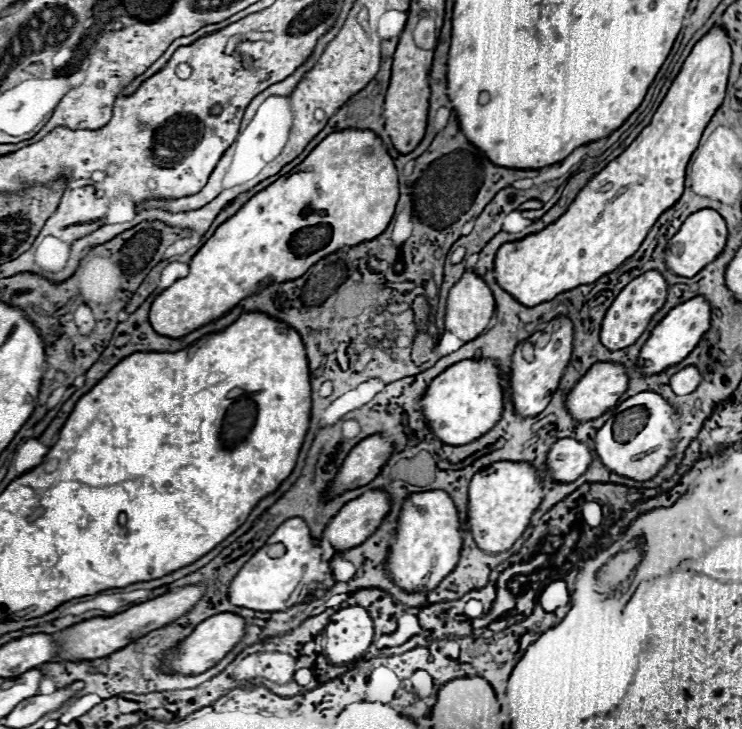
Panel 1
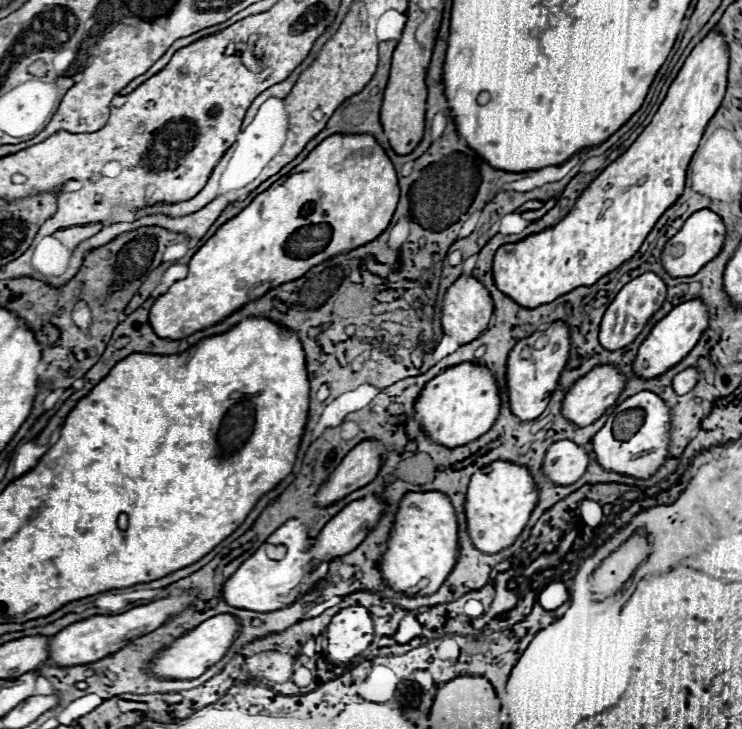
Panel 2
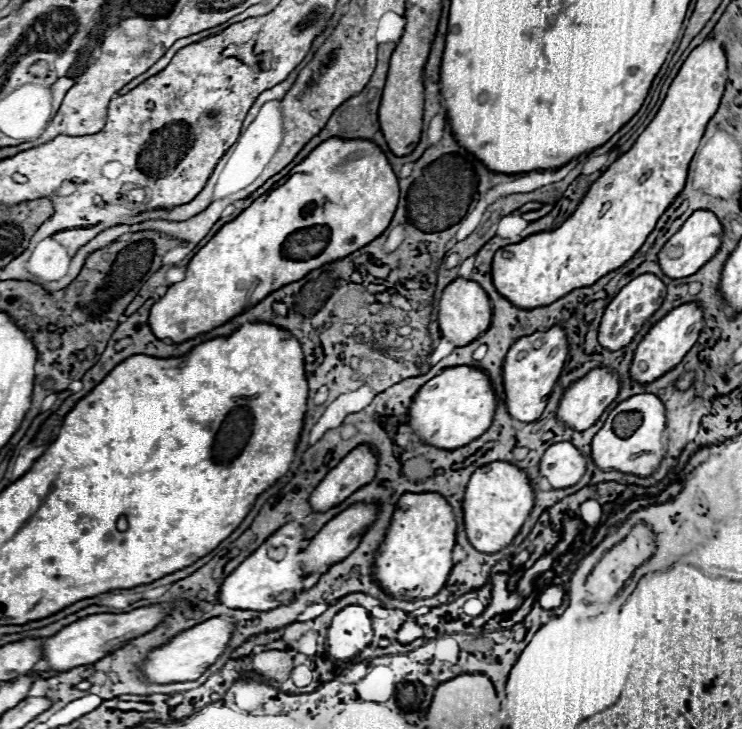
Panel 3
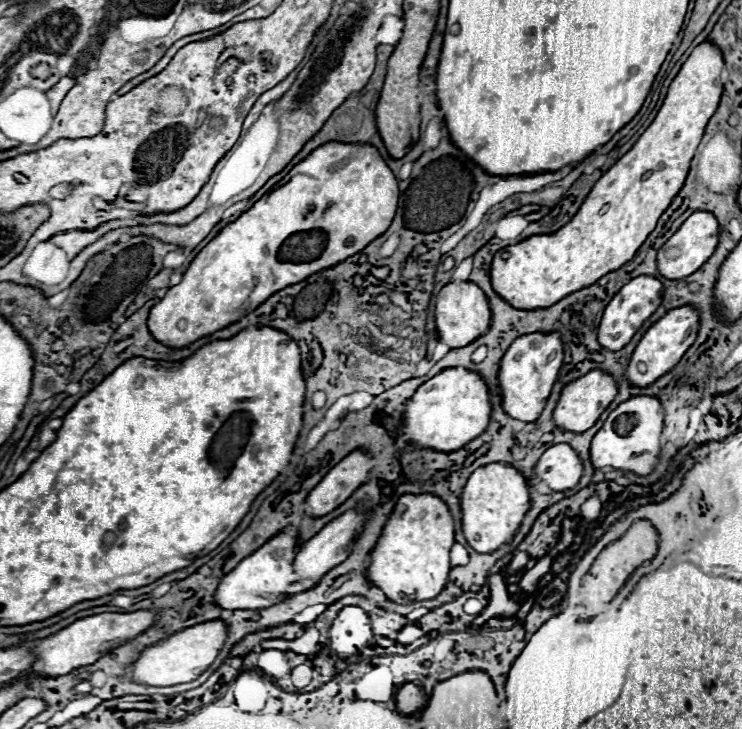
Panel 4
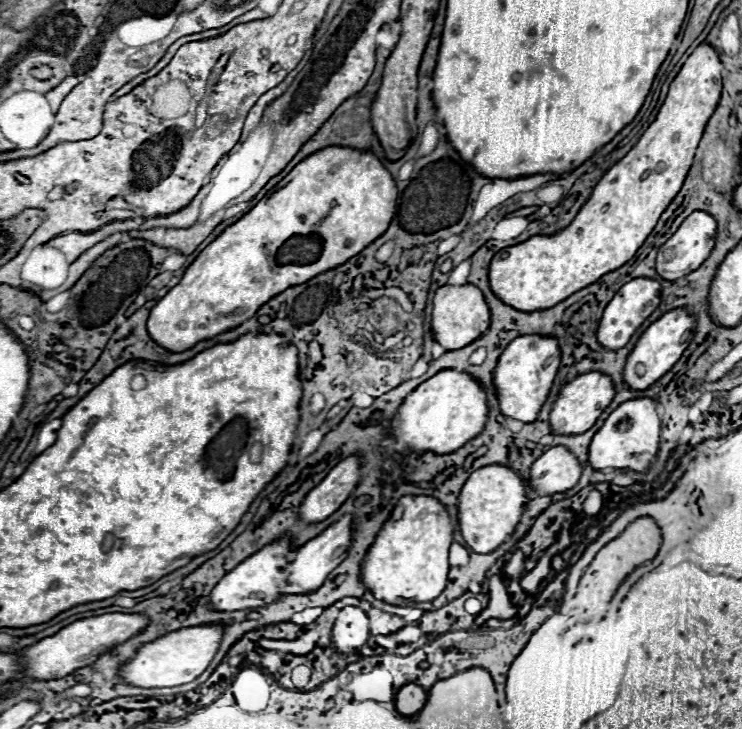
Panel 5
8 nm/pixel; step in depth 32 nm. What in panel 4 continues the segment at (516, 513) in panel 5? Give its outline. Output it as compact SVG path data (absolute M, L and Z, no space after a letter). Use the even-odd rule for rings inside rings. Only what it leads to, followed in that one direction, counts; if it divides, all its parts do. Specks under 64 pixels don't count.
M494 462L478 468L464 486L464 494L460 500L462 528L468 544L480 554L496 552L500 546L508 544L518 532L526 512L530 510L530 502L532 500L526 478L510 464Z

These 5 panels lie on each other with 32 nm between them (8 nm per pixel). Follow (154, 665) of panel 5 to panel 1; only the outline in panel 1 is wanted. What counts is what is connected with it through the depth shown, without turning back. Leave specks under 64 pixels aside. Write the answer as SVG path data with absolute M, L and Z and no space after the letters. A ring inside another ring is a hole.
M232 612L214 614L212 618L206 618L200 626L196 626L196 630L188 638L184 638L184 642L180 642L180 646L176 646L176 650L172 650L172 654L168 654L164 664L168 670L180 672L180 674L206 672L216 662L220 662L238 642L242 642L244 636L246 636L244 618L240 618L238 614L232 614Z

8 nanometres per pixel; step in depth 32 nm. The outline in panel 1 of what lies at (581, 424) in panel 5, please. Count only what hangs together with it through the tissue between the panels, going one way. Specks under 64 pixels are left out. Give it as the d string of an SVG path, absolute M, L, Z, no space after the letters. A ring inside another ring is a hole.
M598 362L570 390L566 408L574 418L592 420L614 408L628 390L630 378L618 362Z

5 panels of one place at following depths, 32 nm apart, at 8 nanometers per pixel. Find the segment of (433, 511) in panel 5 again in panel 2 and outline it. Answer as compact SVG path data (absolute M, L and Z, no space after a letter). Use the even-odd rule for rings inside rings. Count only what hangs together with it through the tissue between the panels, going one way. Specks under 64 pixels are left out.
M412 492L400 502L380 572L394 590L408 596L428 596L434 594L452 572L458 546L458 520L450 498L442 492Z

